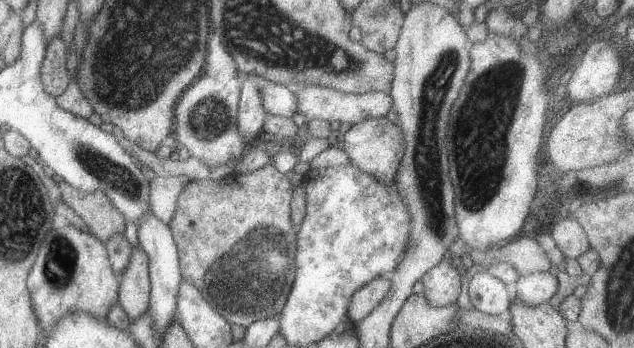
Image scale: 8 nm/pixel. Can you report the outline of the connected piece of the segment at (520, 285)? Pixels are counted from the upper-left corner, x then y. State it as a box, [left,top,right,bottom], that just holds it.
[512,271,558,307]

